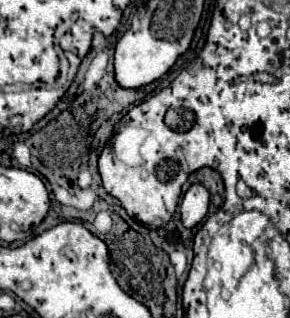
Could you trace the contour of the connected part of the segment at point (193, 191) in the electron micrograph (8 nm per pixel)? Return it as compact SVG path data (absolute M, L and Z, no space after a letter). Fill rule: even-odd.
M194 183L186 191L186 195L182 199L182 205L180 205L184 227L196 227L206 217L208 205L210 205L210 193L206 191L204 185Z

